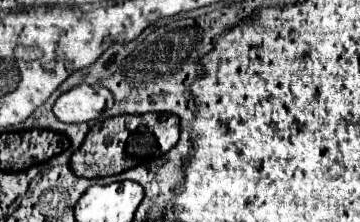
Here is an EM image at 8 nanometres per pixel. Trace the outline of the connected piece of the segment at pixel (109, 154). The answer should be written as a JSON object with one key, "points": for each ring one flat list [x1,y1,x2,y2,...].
{"points":[[121,114,97,122,87,134,83,146,71,158,71,170,83,178,121,174,141,162,151,162,167,154,179,140,179,122,175,114]]}

